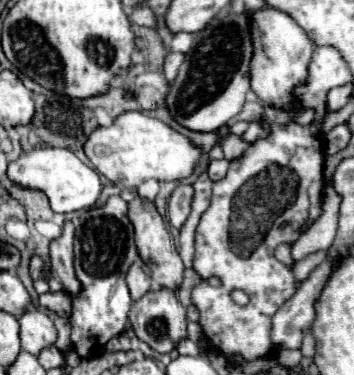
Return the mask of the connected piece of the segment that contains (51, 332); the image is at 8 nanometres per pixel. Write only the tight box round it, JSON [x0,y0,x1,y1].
[18,308,56,356]

